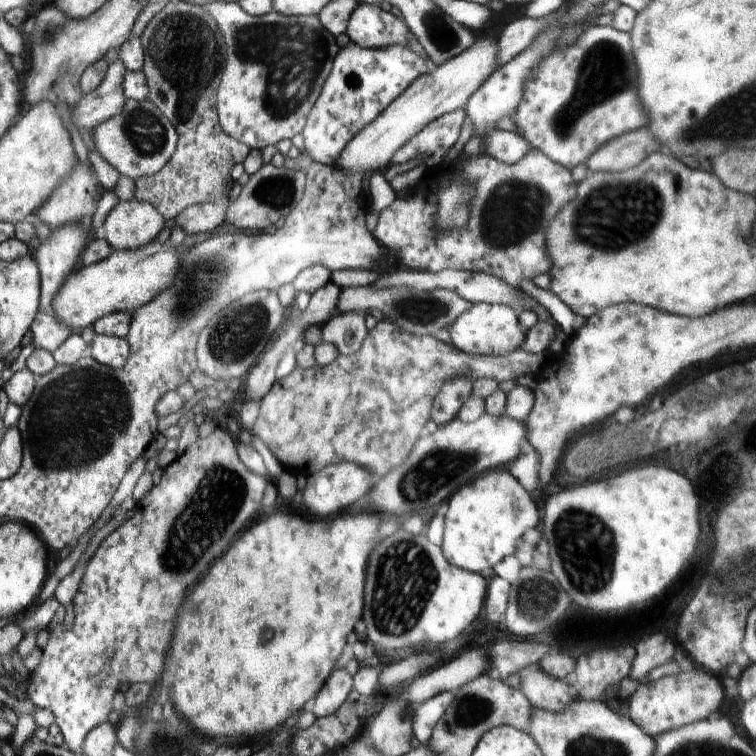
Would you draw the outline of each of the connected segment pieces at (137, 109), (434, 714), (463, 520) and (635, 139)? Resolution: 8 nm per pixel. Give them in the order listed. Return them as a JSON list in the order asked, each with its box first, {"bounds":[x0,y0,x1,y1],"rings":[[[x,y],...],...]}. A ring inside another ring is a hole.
[{"bounds":[93,99,178,181],"rings":[[[126,99],[116,116],[93,130],[95,150],[118,170],[121,176],[136,181],[156,174],[176,150],[178,133],[172,122],[149,99],[142,102]]]},{"bounds":[413,692,454,743],"rings":[[[441,692],[419,705],[413,720],[413,735],[416,736],[418,742],[429,743],[436,722],[442,718],[454,695],[453,692]]]},{"bounds":[442,467,542,577],"rings":[[[507,467],[487,471],[446,501],[442,554],[452,566],[483,576],[496,577],[493,567],[506,556],[514,556],[524,532],[542,523],[535,502]]]},{"bounds":[586,128,658,172],"rings":[[[645,128],[632,130],[600,146],[588,156],[586,166],[592,172],[620,172],[640,164],[658,147],[656,138]]]}]

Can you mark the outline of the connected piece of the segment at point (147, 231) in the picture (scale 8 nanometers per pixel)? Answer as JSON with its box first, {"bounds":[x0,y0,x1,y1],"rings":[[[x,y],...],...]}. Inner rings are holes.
{"bounds":[103,198,165,250],"rings":[[[134,198],[119,201],[103,224],[112,249],[136,250],[154,241],[164,228],[165,219],[149,202]]]}

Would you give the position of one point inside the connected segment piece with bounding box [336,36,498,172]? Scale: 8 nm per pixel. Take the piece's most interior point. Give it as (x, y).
(447, 88)

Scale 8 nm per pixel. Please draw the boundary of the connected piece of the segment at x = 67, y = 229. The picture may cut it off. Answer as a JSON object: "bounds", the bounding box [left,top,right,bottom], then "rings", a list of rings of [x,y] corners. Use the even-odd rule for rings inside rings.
{"bounds":[31,222,86,308],"rings":[[[68,222],[68,226],[60,226],[58,230],[51,230],[52,236],[50,240],[38,244],[35,249],[31,249],[31,252],[36,254],[36,262],[39,264],[39,272],[43,278],[42,306],[50,308],[52,302],[55,300],[56,294],[63,288],[64,282],[67,281],[67,277],[70,277],[78,258],[80,258],[80,252],[86,244],[86,230],[82,228],[79,222]]]}

